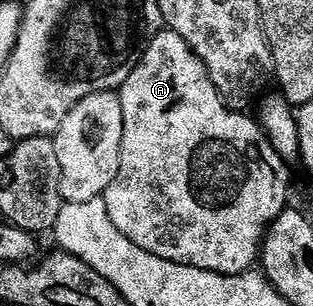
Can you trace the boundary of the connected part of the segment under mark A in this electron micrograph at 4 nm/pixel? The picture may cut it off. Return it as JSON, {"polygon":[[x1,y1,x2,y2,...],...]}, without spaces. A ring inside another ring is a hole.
{"polygon":[[163,30,154,38,147,47,145,53,142,54,140,62,135,66,135,70,131,74,131,78,127,78,127,82,119,90,121,105,123,106,123,146,121,147,121,161,119,162,119,174,115,174,115,182,111,182,111,186,104,194,105,205,107,206,107,214,111,214,111,222,115,222,115,230,119,230,119,234,123,234,127,238,131,238,131,242,135,242,135,246,139,246,139,250,147,250,147,254,155,254,155,258,163,258,167,262,175,262,183,266,195,266,199,270,207,270,214,272,220,276,239,276,242,272,250,271,258,263,261,255,261,241,265,239,266,232,269,231,269,225,275,218,279,218,279,214,287,208,289,200,289,170,290,165,285,162,279,153,275,150,275,146,271,146,271,142,267,138,267,134,262,130,261,125,257,123,252,115,246,114,244,111,233,111,223,102,223,98,217,92,217,87,211,82,209,72,203,66,203,62,193,51,191,46,187,46,187,42,183,42,183,38,179,38,179,34]]}

